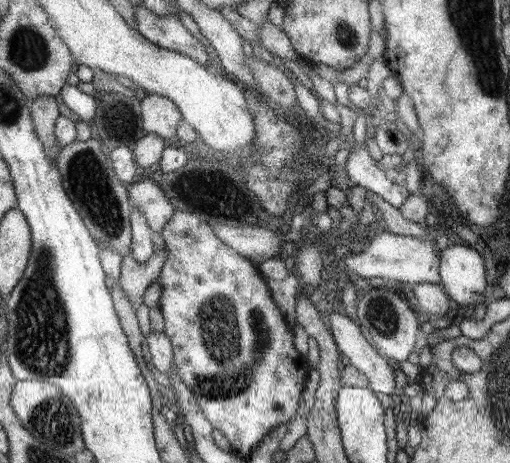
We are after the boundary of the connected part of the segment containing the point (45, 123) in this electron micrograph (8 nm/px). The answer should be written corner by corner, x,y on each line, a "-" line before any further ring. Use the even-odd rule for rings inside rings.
40,96
30,100
28,111
32,119
32,127
37,133
38,139
41,139
46,157
49,157
55,163
58,147
55,145
54,125
59,112
55,97

